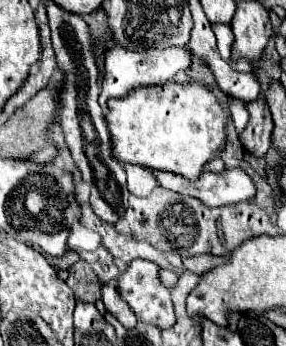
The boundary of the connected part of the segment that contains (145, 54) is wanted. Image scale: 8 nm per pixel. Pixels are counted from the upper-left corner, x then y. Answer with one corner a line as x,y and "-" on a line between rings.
120,45
110,47
106,51
106,67
104,67
104,79
102,79
102,93
100,93
98,102
106,112
107,101
112,97
124,97
132,89
144,87
144,85
156,85
156,83
166,83
180,71
188,71
192,63
192,53
188,47
168,47
168,49
156,49
150,47
146,51
128,51

